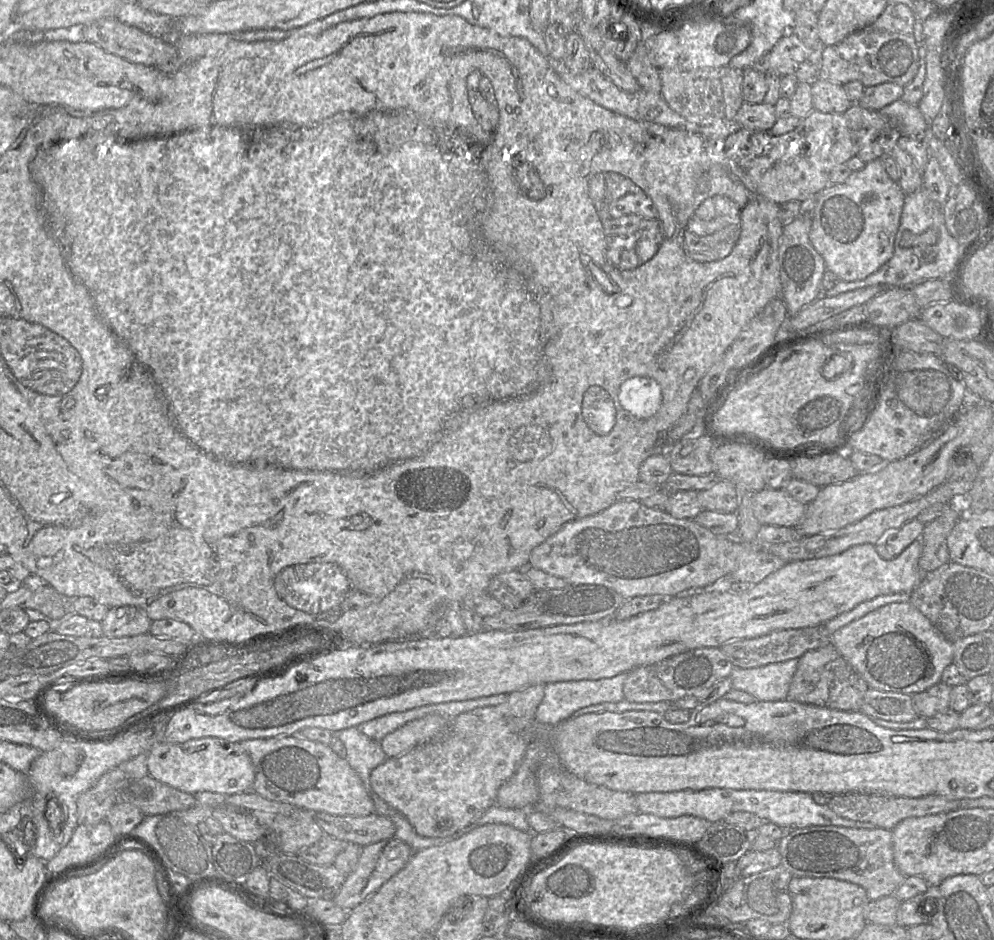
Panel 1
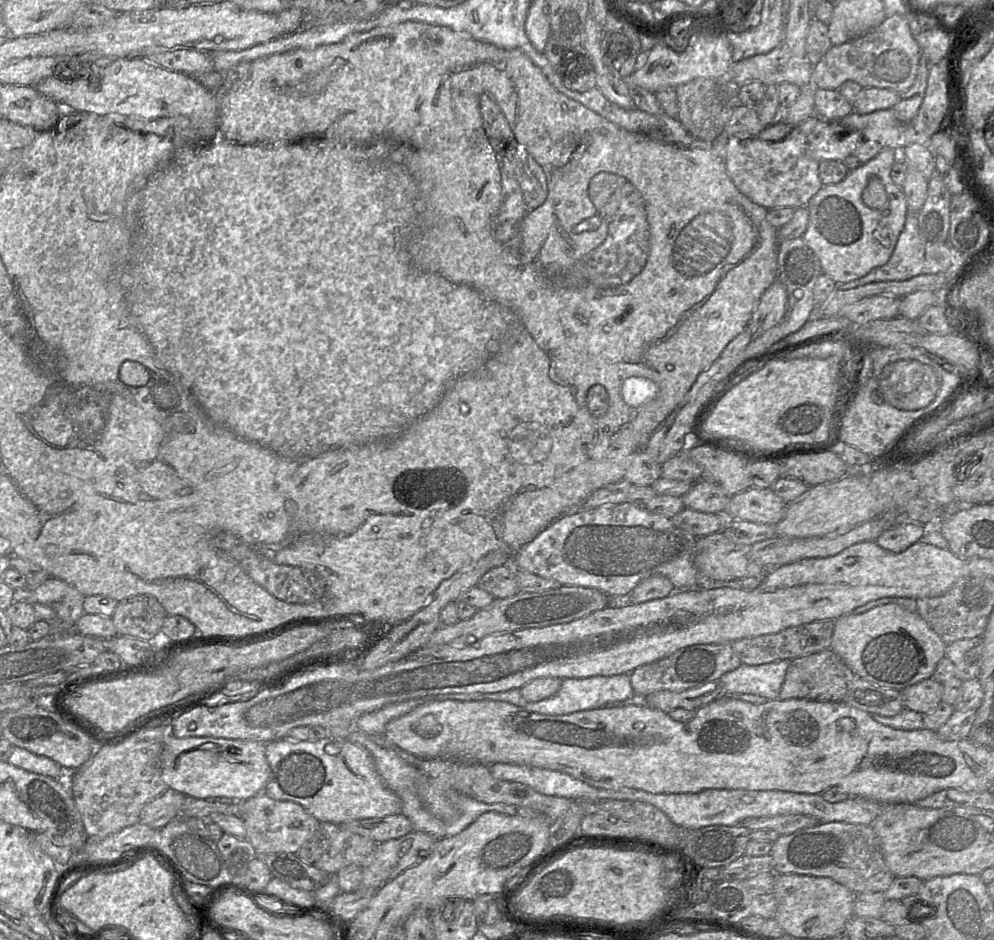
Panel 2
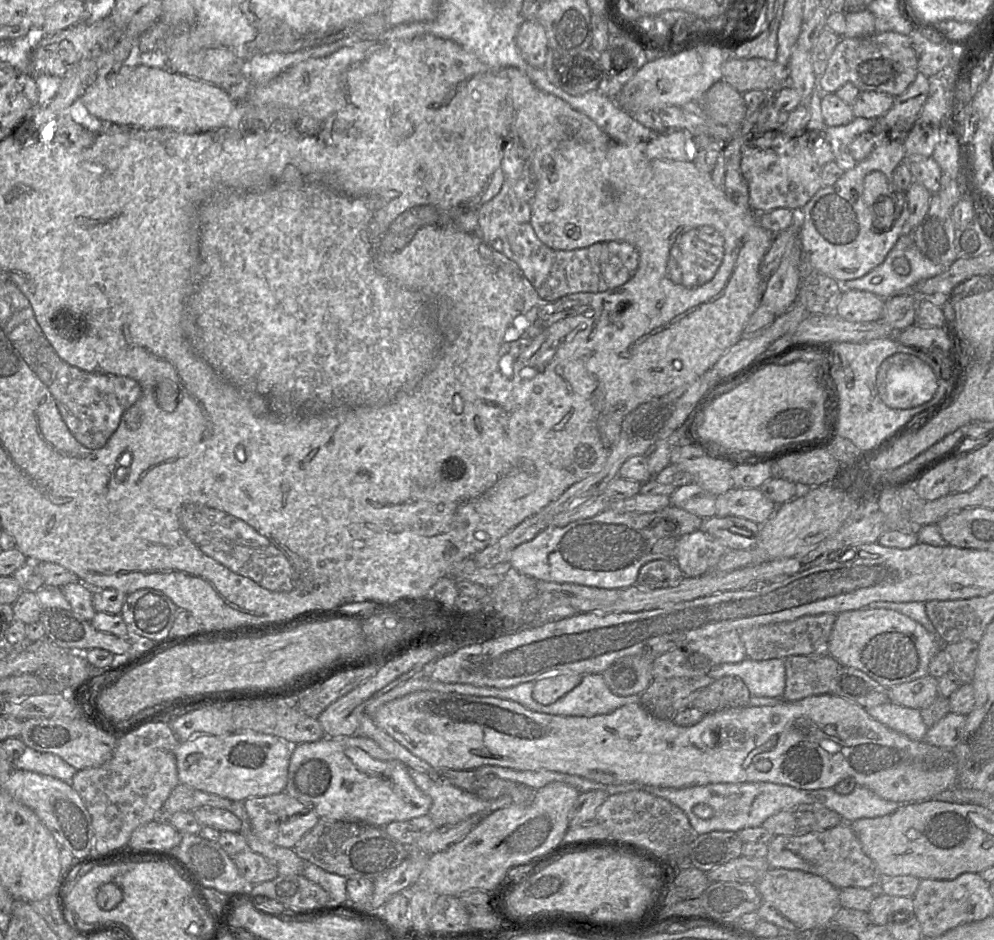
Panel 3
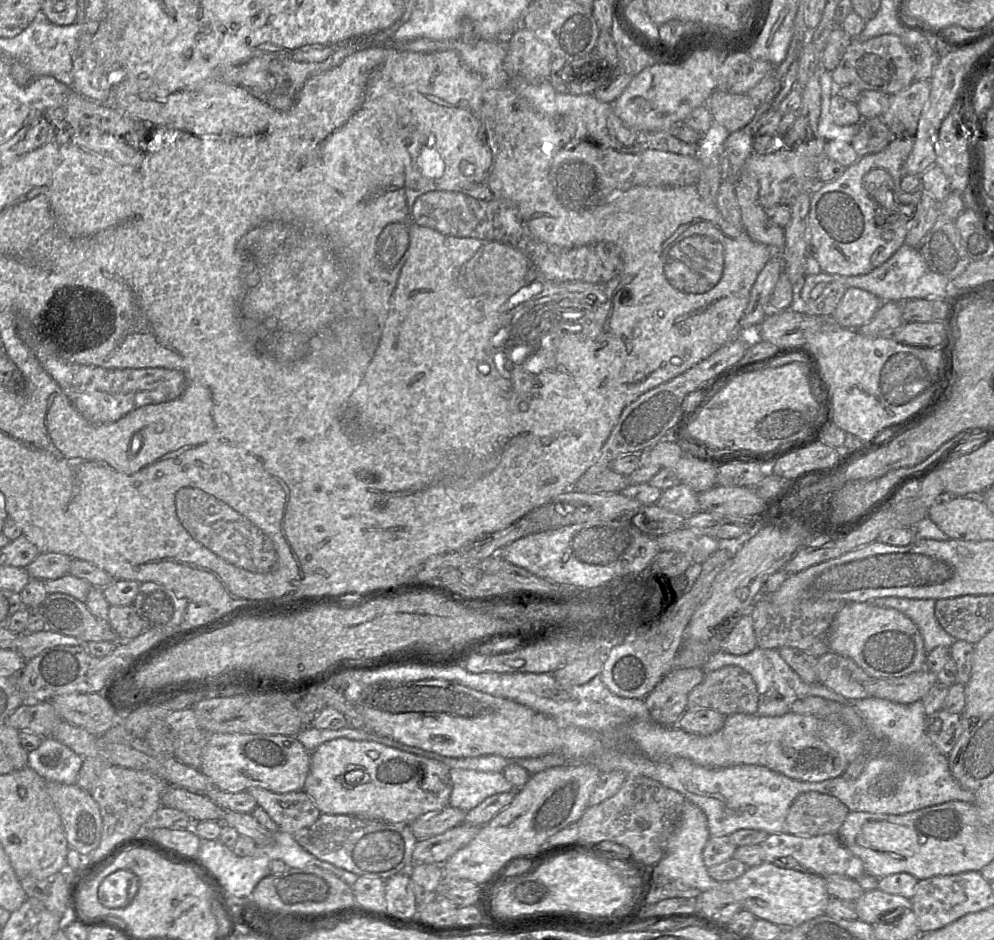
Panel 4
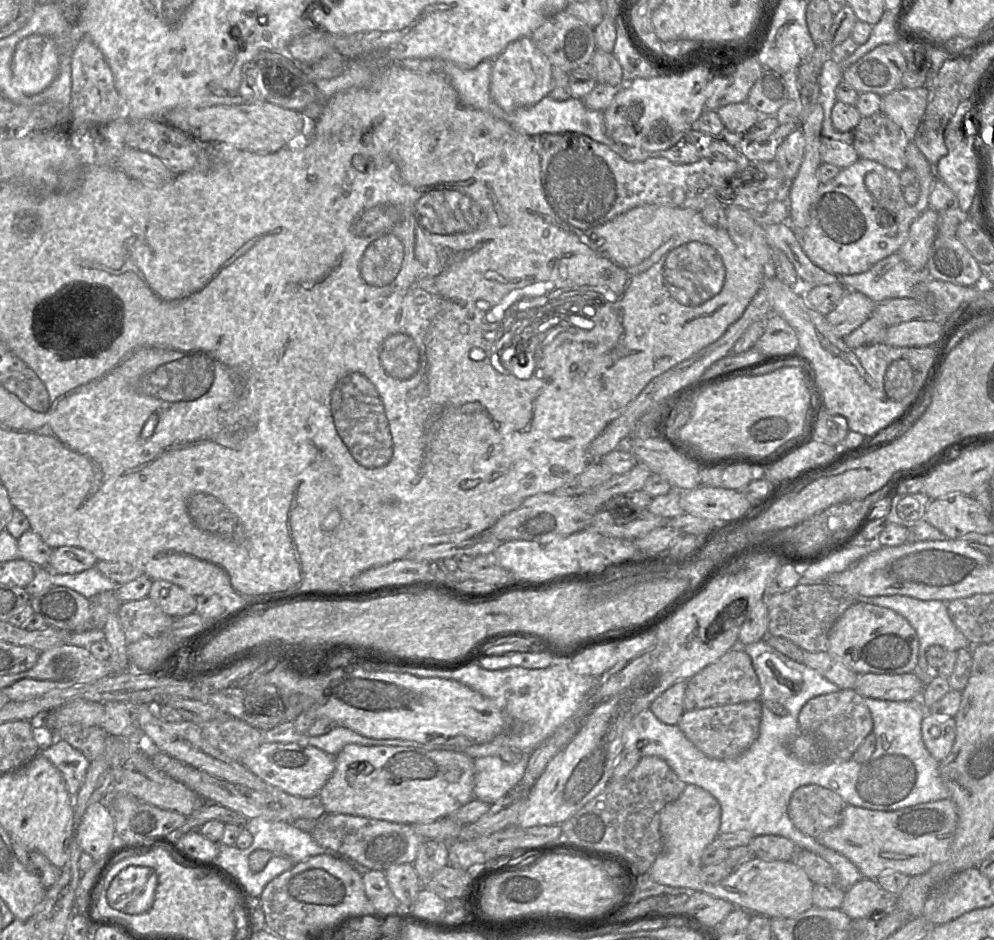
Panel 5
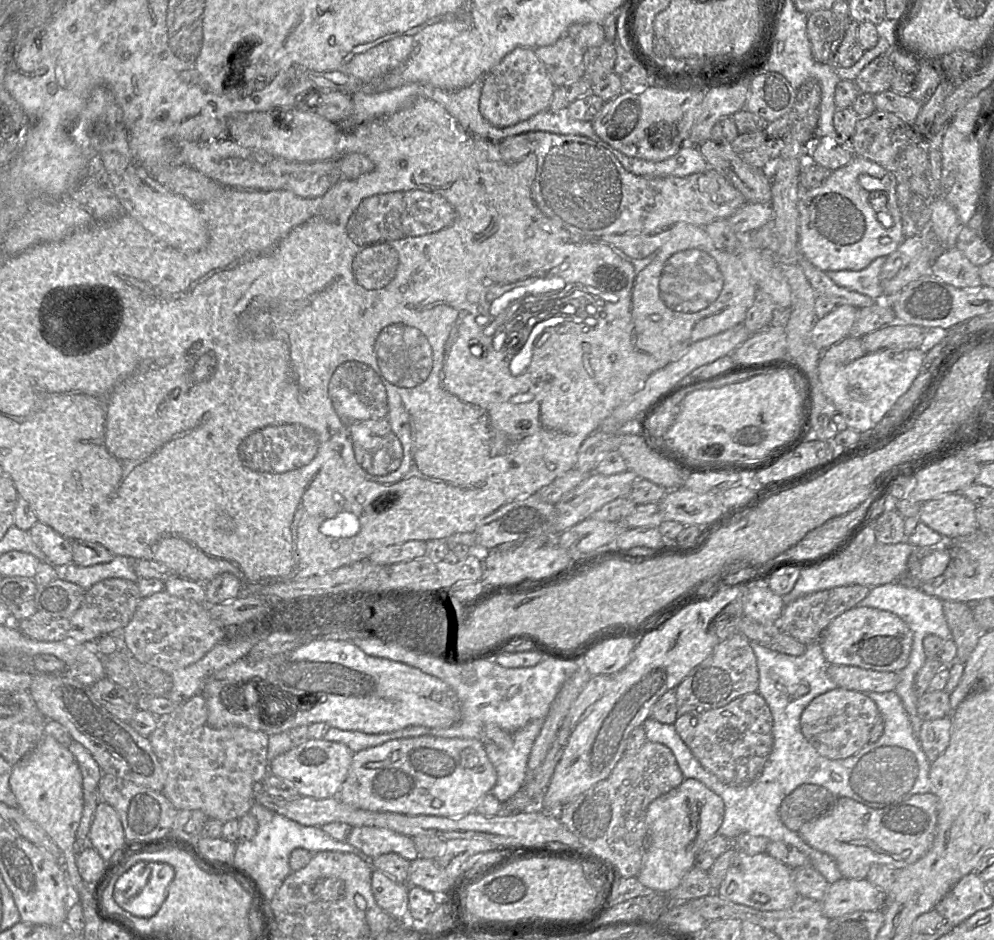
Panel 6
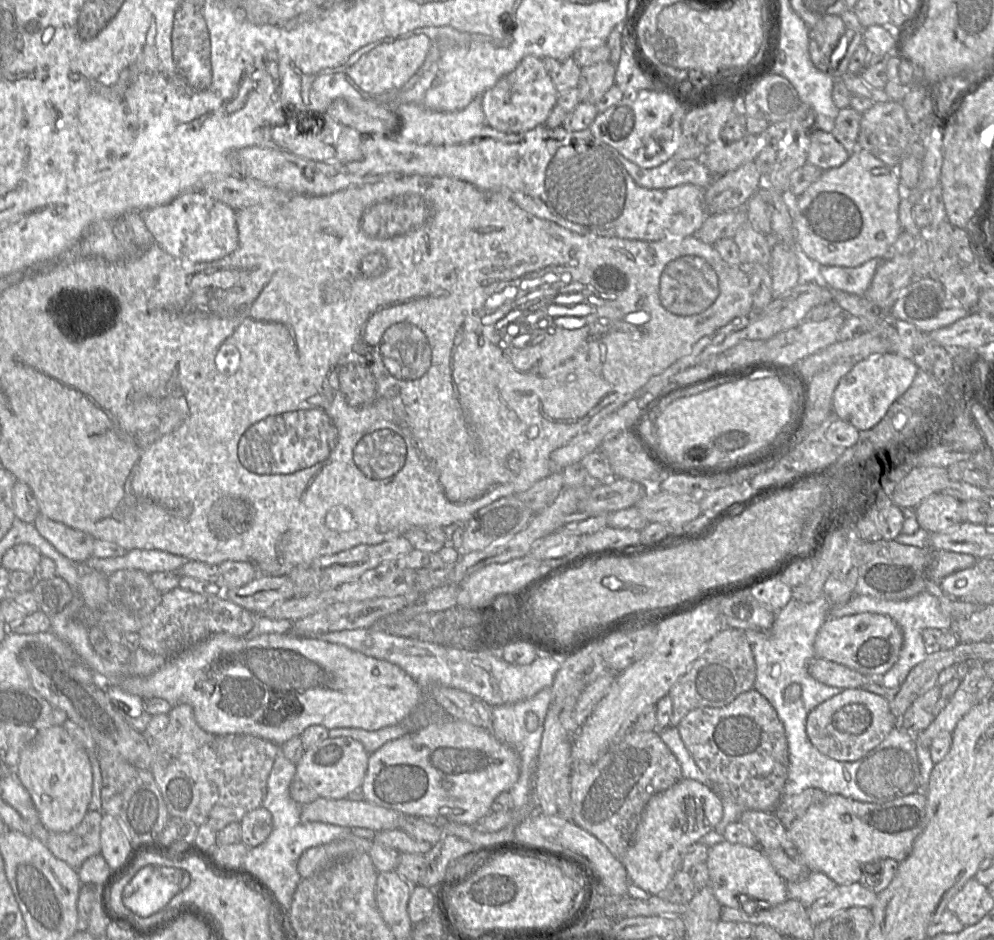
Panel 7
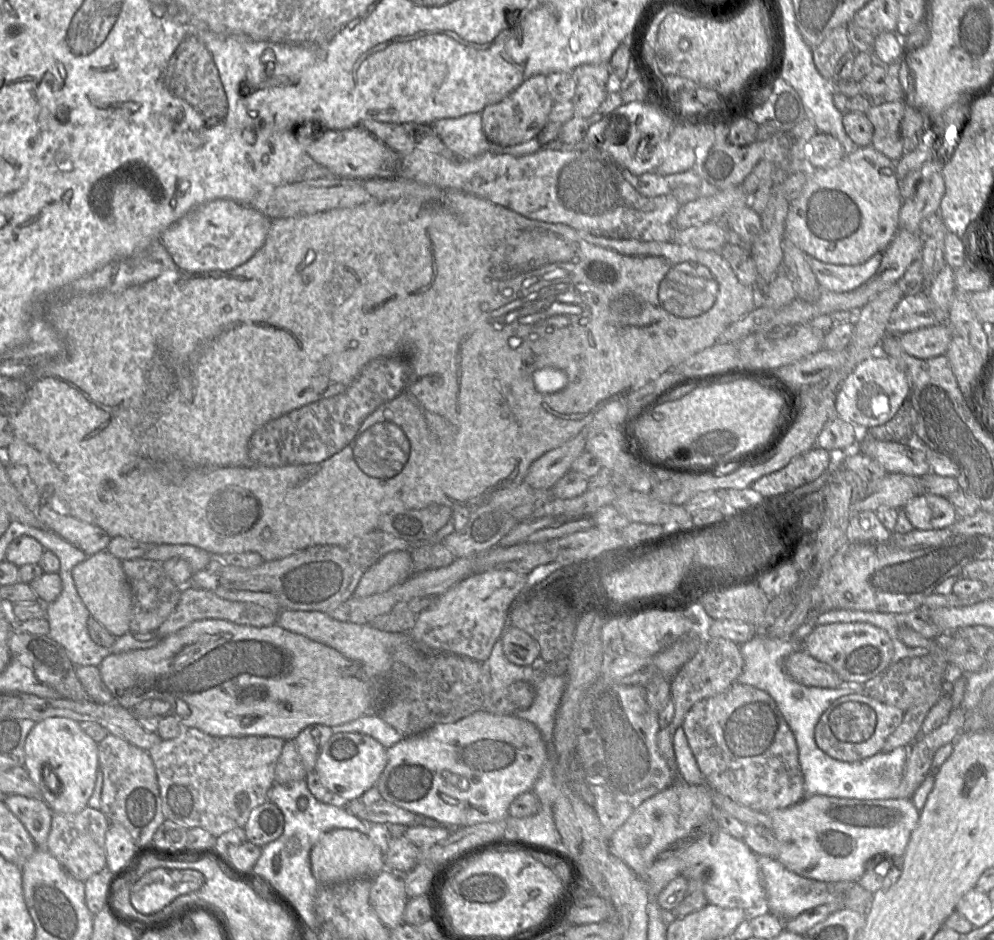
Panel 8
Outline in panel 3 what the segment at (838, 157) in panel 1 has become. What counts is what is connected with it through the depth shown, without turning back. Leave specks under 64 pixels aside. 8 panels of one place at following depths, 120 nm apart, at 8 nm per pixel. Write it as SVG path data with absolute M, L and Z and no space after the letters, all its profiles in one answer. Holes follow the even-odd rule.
M805 130L796 136L788 136L779 146L768 149L745 142L740 166L748 184L750 208L756 213L777 208L800 212L822 187L822 168L835 160L836 148L831 137L820 130Z

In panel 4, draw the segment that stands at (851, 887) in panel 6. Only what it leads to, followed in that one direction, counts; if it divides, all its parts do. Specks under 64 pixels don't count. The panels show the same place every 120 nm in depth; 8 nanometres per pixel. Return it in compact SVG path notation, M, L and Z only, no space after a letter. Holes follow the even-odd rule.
M879 890L864 891L855 901L858 919L869 924L882 921L885 914L911 909L911 900Z

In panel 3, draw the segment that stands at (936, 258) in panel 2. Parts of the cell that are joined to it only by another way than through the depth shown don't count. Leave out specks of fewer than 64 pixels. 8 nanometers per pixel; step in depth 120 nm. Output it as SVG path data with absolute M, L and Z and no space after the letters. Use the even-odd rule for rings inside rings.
M913 232L899 237L884 261L861 278L838 281L844 290L860 290L873 293L882 299L889 299L894 295L904 295L913 291L913 286L919 281L941 274L947 268L938 265L924 256L913 240Z

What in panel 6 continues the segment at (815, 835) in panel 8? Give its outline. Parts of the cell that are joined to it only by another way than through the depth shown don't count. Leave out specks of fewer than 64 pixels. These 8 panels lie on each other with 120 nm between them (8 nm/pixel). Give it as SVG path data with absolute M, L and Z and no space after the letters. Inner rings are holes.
M930 792L883 809L840 797L825 814L802 825L798 834L806 844L832 857L842 878L866 879L875 865L902 870L923 857L934 841L937 816L938 799Z

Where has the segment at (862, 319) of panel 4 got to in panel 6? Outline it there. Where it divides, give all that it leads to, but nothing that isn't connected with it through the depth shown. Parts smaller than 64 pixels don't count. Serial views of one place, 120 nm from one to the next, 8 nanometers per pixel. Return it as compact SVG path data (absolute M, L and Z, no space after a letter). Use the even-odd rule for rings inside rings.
M847 304L837 305L824 317L817 318L810 332L812 343L824 351L848 337L858 309Z

